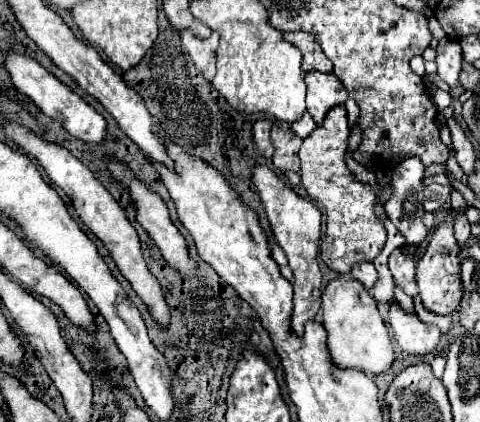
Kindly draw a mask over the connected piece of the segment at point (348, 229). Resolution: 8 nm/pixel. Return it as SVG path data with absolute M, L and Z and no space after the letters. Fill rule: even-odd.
M334 106L324 124L304 138L300 148L300 176L308 196L326 208L326 236L320 246L320 258L338 274L348 274L356 262L372 262L386 244L386 228L374 214L376 194L370 184L362 184L346 166L344 148L348 140L346 108Z

